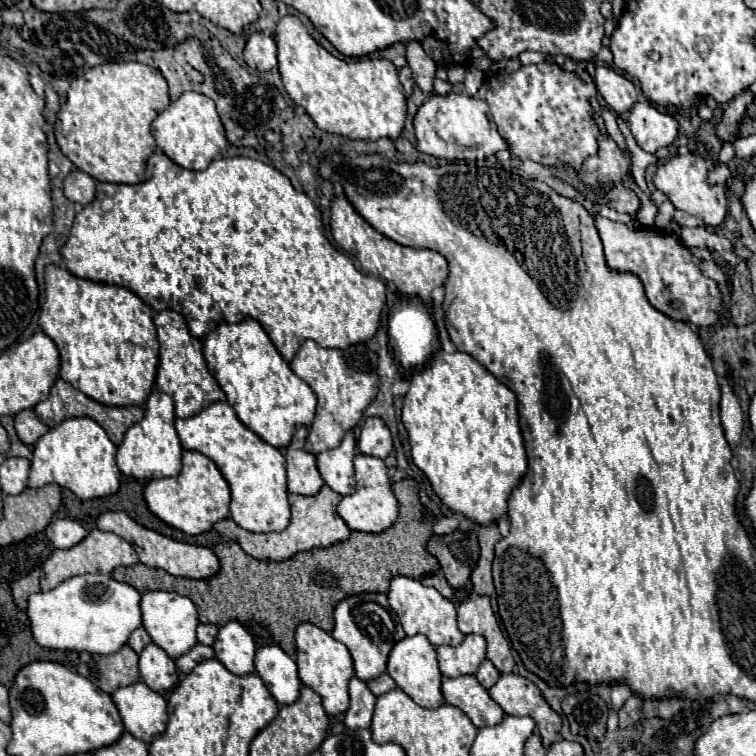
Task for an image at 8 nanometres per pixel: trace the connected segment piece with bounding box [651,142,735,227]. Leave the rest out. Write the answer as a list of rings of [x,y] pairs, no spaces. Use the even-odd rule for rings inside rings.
[[[724,143],[719,155],[711,157],[711,155],[695,155],[695,153],[685,153],[685,155],[673,155],[669,159],[665,159],[661,165],[657,165],[657,171],[653,173],[651,183],[655,185],[655,189],[663,191],[667,195],[667,199],[681,211],[687,211],[695,217],[701,217],[705,221],[705,225],[717,227],[723,223],[725,219],[725,211],[727,211],[727,197],[725,197],[725,189],[721,185],[709,185],[707,183],[707,175],[709,171],[717,165],[717,163],[728,163],[735,156],[732,143]]]

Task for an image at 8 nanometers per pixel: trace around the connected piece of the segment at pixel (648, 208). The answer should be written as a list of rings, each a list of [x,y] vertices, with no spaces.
[[[623,179],[622,184],[632,189],[641,201],[641,208],[636,215],[636,220],[641,227],[653,228],[658,207],[647,197],[634,181]]]

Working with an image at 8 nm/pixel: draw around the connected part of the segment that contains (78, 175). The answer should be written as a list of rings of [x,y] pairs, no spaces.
[[[71,171],[63,181],[63,193],[69,201],[87,205],[95,197],[95,179],[83,171]]]

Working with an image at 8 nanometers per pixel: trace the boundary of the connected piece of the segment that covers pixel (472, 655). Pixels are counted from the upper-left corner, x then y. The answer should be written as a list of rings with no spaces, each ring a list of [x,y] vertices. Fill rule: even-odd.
[[[465,635],[461,645],[439,645],[435,651],[439,669],[445,677],[473,675],[485,659],[485,639],[481,635]]]

